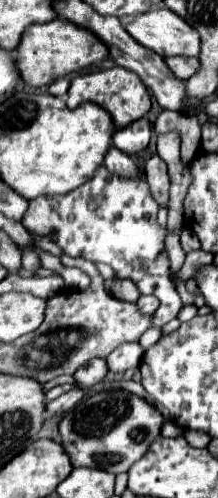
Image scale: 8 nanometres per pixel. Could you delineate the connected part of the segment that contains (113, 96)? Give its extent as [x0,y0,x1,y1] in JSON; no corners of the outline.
[67,67,151,129]

